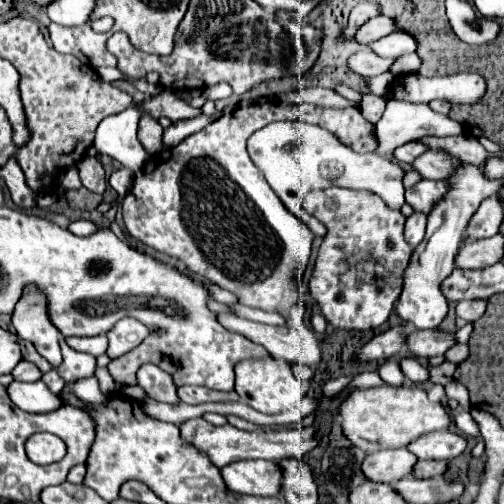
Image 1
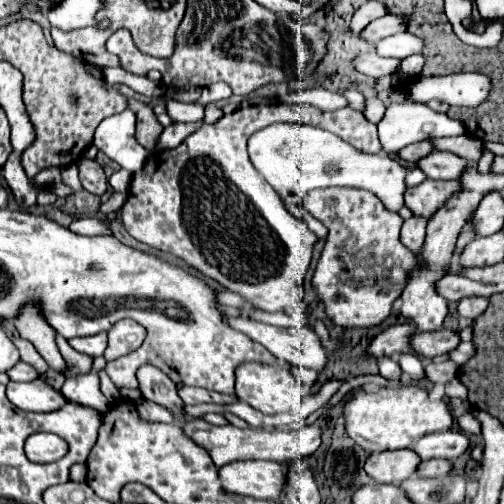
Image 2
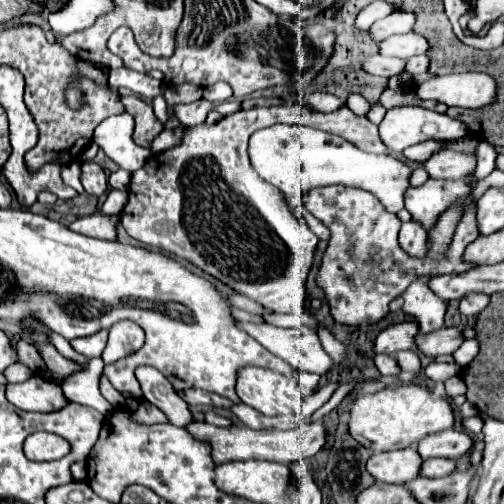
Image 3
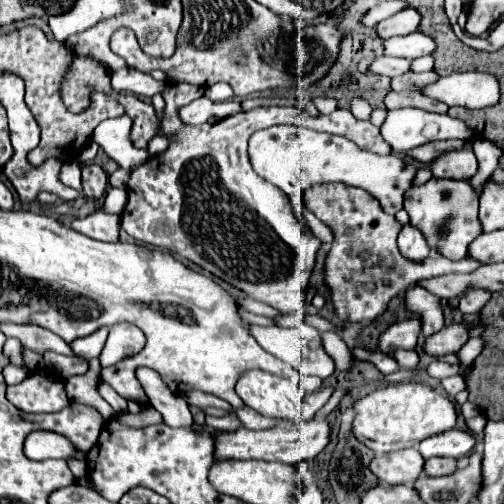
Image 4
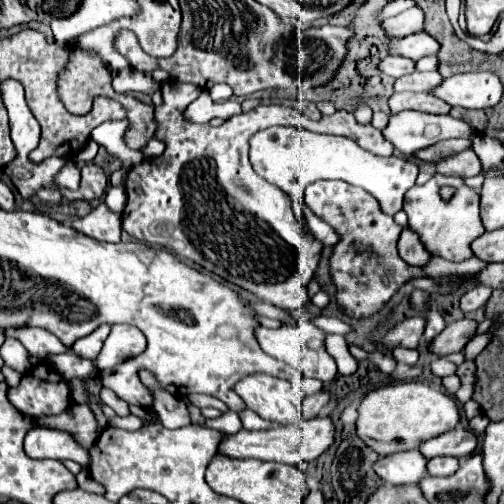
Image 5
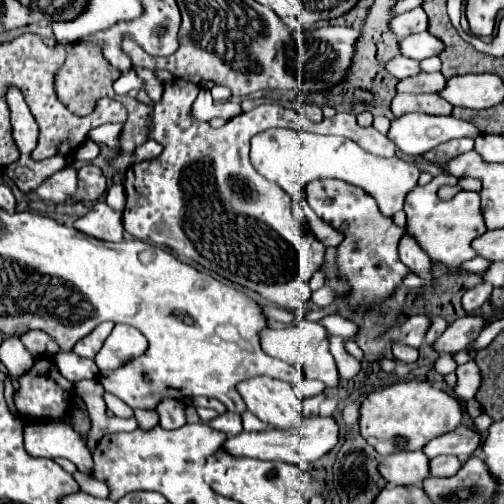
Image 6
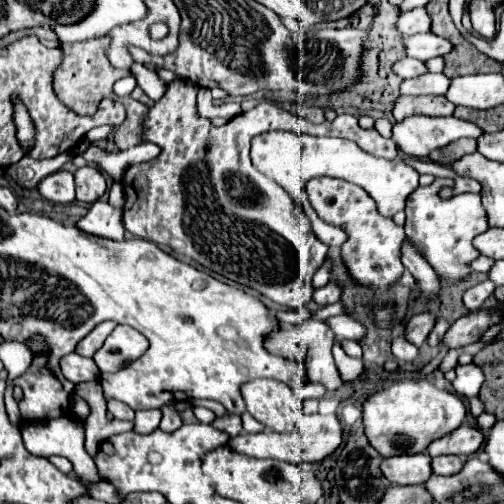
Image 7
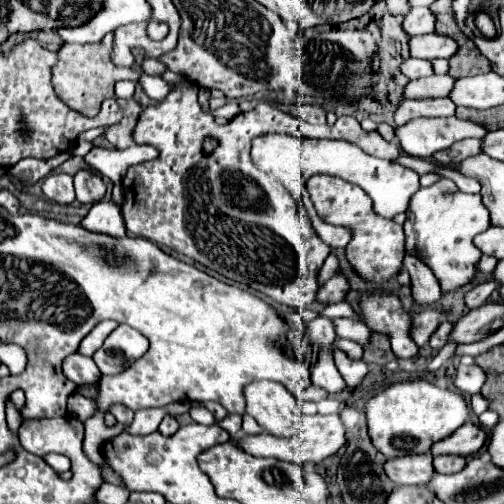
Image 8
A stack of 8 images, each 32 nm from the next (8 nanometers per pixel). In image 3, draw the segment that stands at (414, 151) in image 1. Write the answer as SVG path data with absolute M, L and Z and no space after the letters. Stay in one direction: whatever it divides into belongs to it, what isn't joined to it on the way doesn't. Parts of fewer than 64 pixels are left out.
M424 142L424 144L416 144L412 148L406 148L402 152L402 156L410 162L424 162L426 158L430 158L434 152L440 150L440 144L438 142Z

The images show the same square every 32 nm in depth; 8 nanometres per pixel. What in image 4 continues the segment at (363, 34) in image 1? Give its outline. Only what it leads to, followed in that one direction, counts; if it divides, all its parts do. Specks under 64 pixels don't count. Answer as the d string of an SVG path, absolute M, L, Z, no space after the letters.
M406 8L402 12L398 12L398 14L382 20L382 22L378 22L374 26L374 30L376 30L378 38L386 40L390 36L398 36L398 34L404 36L404 34L416 32L418 22L420 22L420 14L416 10L412 10L412 8Z

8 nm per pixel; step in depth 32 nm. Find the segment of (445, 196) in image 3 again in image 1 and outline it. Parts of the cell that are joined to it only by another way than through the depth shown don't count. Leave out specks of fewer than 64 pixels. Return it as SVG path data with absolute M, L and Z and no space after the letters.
M420 180L418 184L414 184L412 188L406 190L406 202L414 208L420 210L424 214L428 214L434 206L434 202L438 198L442 198L442 194L446 192L446 184L444 182L436 182L436 180Z

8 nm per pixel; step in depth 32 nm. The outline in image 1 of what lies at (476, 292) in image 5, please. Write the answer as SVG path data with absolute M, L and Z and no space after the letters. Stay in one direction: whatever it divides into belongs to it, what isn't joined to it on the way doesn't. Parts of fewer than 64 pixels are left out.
M462 300L456 304L456 316L466 322L476 322L486 310L486 300Z

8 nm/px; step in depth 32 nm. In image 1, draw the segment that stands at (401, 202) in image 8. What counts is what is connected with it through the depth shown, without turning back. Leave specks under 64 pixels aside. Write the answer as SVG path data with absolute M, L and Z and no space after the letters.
M294 120L272 122L256 130L248 138L248 154L252 162L260 168L272 190L278 194L278 198L284 202L284 206L292 214L296 214L302 222L306 222L308 228L318 236L326 234L324 224L320 224L314 216L306 214L306 210L302 208L304 194L310 190L332 188L334 182L334 186L350 190L376 192L390 208L400 208L404 204L404 186L402 186L404 170L396 162L386 160L378 154L352 152L348 146L340 144L336 136L332 136L328 130L316 124L294 122Z

